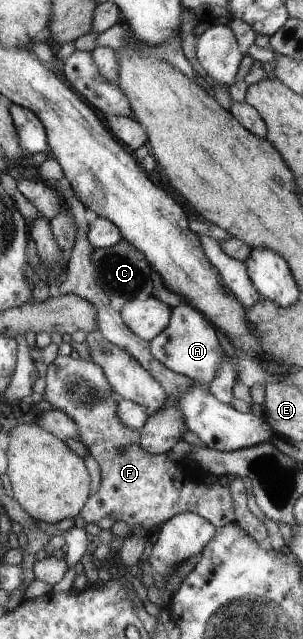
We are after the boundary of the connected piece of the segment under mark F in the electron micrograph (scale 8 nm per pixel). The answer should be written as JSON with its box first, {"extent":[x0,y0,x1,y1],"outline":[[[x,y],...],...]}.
{"extent":[37,355,234,532],"outline":[[[58,355],[56,360],[47,366],[45,392],[37,398],[46,400],[54,410],[64,412],[70,420],[76,422],[78,440],[86,446],[100,467],[101,479],[96,487],[96,492],[92,492],[91,500],[73,519],[72,528],[85,527],[87,524],[98,522],[110,514],[113,514],[115,522],[124,522],[131,531],[149,532],[158,530],[172,517],[185,512],[203,515],[218,530],[234,520],[232,498],[230,498],[230,490],[228,490],[229,484],[222,484],[219,480],[215,480],[206,486],[196,484],[196,482],[192,482],[192,486],[188,486],[186,476],[174,468],[174,461],[169,458],[168,454],[152,454],[150,451],[144,450],[141,445],[141,430],[132,430],[132,428],[124,426],[124,422],[120,422],[119,397],[115,395],[115,390],[112,389],[103,368],[99,364],[95,364],[88,358],[74,359],[70,355]]]}

